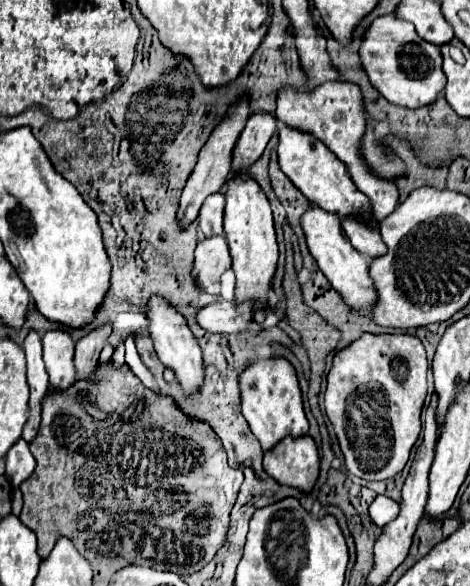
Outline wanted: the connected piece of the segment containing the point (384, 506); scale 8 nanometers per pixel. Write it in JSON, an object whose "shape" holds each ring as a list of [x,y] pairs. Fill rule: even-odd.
{"shape":[[[385,495],[377,496],[372,505],[369,506],[368,513],[378,527],[388,525],[392,519],[398,517],[400,513],[400,505]]]}

